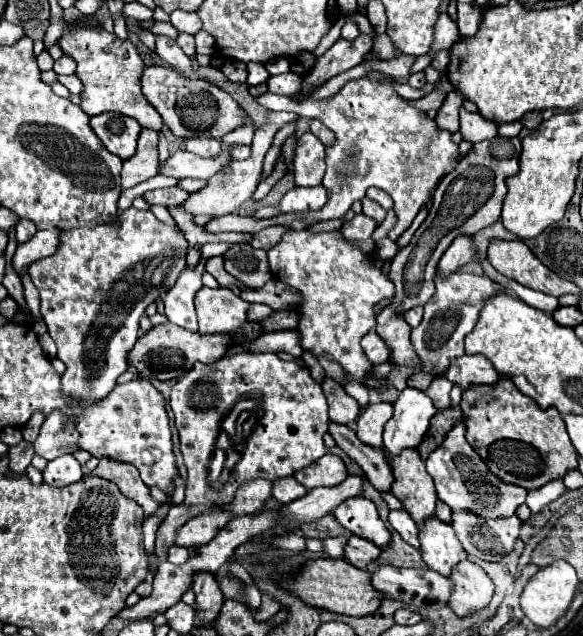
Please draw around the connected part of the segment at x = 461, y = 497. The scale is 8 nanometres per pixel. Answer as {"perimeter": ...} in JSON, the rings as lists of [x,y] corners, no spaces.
{"perimeter":[[[458,421],[458,425],[454,425],[454,429],[450,429],[450,433],[446,435],[444,443],[436,451],[432,451],[430,457],[426,459],[426,471],[434,479],[438,499],[442,499],[452,509],[470,509],[484,517],[514,515],[516,507],[524,503],[528,491],[494,477],[482,463],[478,453],[468,445],[464,433],[466,433],[464,423]]]}

